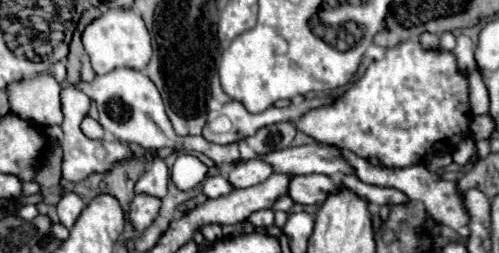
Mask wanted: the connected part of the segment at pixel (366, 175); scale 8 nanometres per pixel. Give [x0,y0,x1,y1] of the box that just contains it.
[342,149,470,237]

